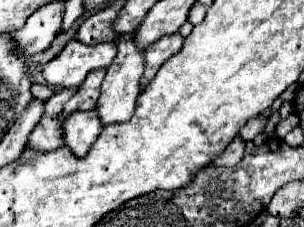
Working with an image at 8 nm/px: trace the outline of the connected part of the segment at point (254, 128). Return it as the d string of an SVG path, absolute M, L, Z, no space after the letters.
M257 115L257 117L253 117L253 119L239 131L239 135L241 135L245 141L251 141L255 135L259 135L259 133L265 131L267 121L269 121L269 119L267 119L265 115Z

